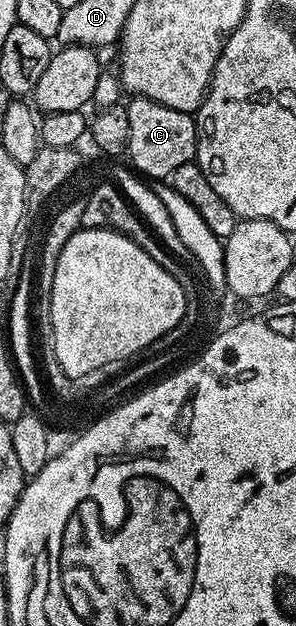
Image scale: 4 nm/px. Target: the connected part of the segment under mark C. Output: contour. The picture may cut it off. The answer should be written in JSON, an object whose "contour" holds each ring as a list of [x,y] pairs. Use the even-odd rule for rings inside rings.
{"contour":[[[140,95],[132,98],[133,102],[125,105],[127,111],[127,131],[129,132],[129,148],[127,157],[133,160],[132,168],[138,174],[149,179],[167,179],[175,167],[183,167],[183,163],[194,160],[197,156],[197,123],[194,114],[175,111],[163,103],[155,103]]]}

